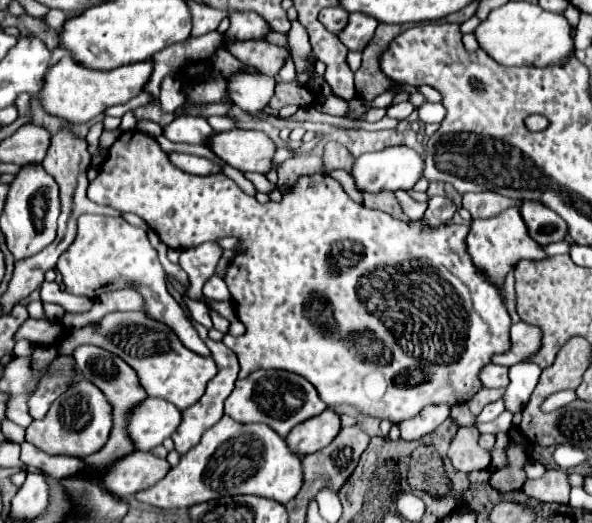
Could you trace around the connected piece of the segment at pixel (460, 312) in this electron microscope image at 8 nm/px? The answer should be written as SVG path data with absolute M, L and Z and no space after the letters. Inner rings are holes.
M127 131L109 147L107 159L101 163L99 173L89 183L87 191L89 191L89 199L99 203L99 205L109 205L109 207L115 207L119 211L129 211L129 213L139 215L161 237L161 241L173 249L187 249L197 246L199 243L217 241L223 237L237 237L239 239L239 243L235 247L237 255L227 265L227 273L225 273L223 281L229 287L237 319L245 325L247 331L241 337L223 337L223 343L231 351L235 351L239 365L241 365L241 371L239 371L241 379L251 375L259 367L261 369L283 369L283 371L297 373L297 375L305 377L317 389L319 397L327 403L327 407L337 407L343 403L349 403L349 405L355 405L361 413L369 413L369 415L375 415L381 419L389 419L393 423L395 421L401 423L405 419L411 419L425 405L431 405L431 403L457 405L457 403L469 401L477 393L477 389L481 389L479 369L483 369L483 365L487 365L491 361L491 355L503 353L511 345L509 343L511 321L509 321L501 291L497 285L493 285L485 279L485 275L471 263L471 257L467 253L467 241L465 239L469 233L469 225L443 225L439 229L429 229L423 221L403 223L403 221L393 219L391 215L387 215L383 211L363 207L361 203L353 201L343 191L339 181L333 181L333 177L319 175L319 173L315 173L311 177L301 177L295 183L295 189L289 195L285 195L281 203L269 201L269 203L261 205L255 197L245 195L239 189L239 185L223 173L209 175L209 177L197 177L197 175L189 175L189 173L179 171L177 167L173 167L167 161L167 153L161 151L159 143L141 131ZM365 295L369 295L369 299L371 299L371 309L365 305L365 303L369 303L363 299Z

